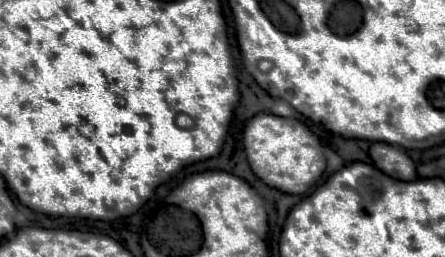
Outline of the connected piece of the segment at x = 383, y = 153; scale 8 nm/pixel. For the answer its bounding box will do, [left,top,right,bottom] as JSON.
[369,143,417,181]

